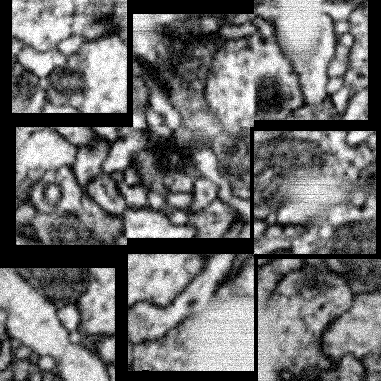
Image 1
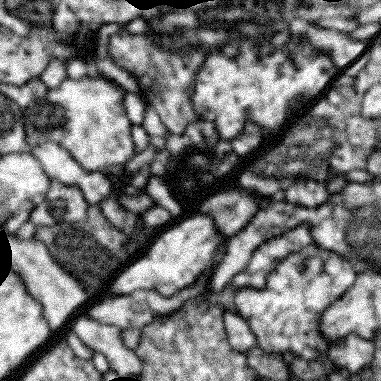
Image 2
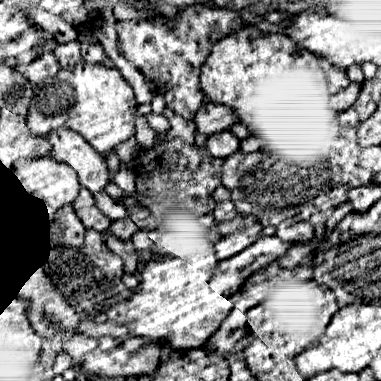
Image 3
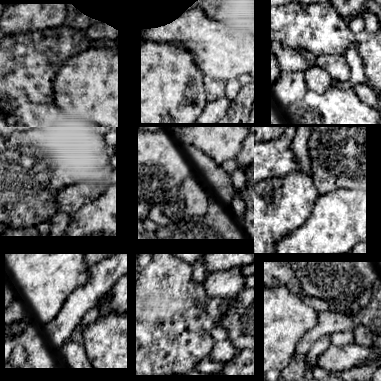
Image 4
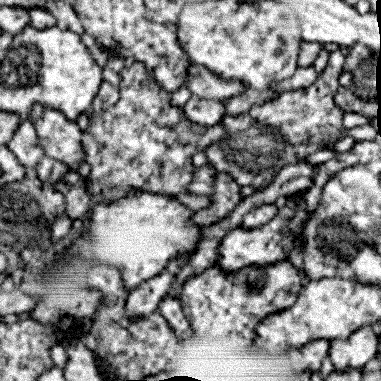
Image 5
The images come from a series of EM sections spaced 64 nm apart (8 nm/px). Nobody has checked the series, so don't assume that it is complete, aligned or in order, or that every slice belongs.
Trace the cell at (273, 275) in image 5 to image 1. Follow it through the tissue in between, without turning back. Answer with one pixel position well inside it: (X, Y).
(287, 337)

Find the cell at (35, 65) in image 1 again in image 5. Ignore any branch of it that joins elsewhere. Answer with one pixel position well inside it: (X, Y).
(14, 20)

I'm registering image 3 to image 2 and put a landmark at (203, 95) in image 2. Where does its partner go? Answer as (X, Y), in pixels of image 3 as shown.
(212, 79)

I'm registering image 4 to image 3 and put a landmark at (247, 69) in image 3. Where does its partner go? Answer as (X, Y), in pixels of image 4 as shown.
(101, 87)

